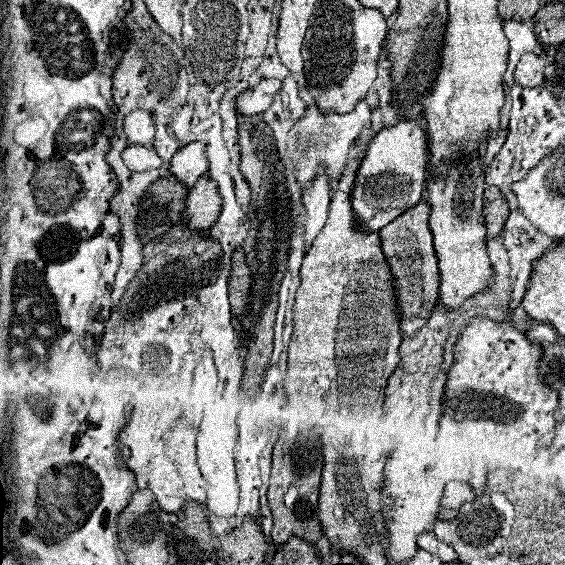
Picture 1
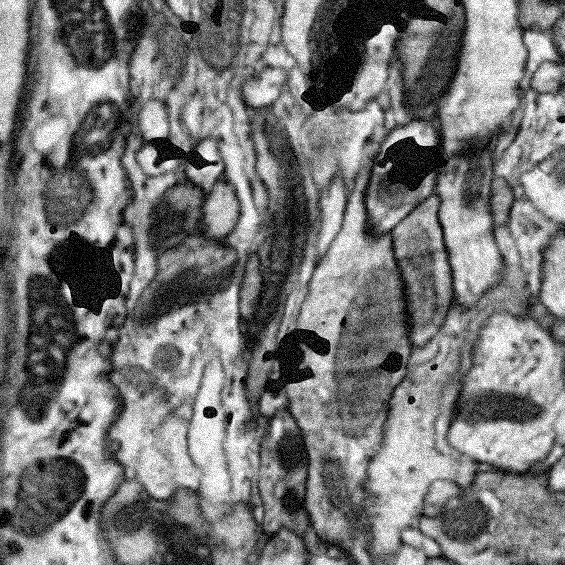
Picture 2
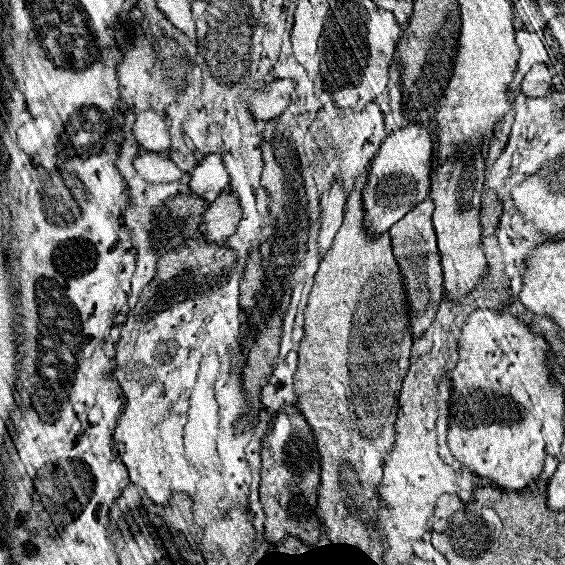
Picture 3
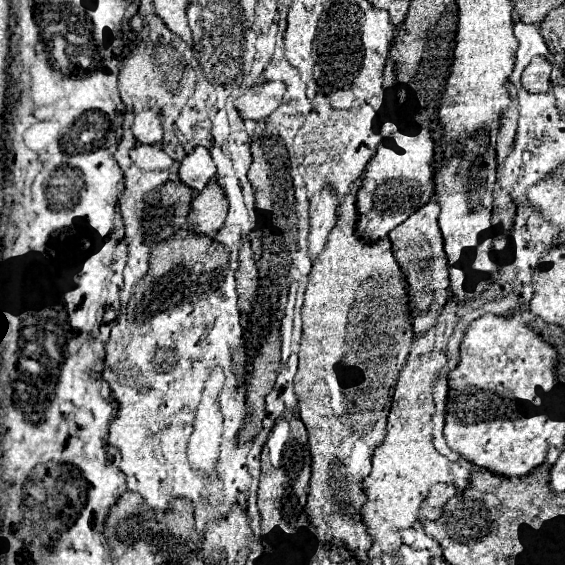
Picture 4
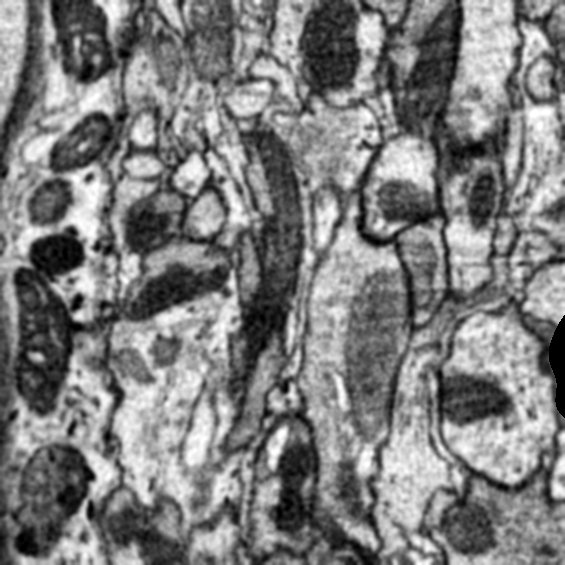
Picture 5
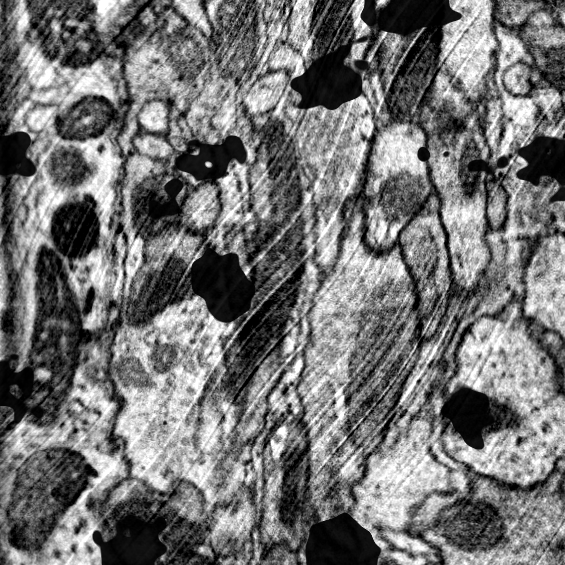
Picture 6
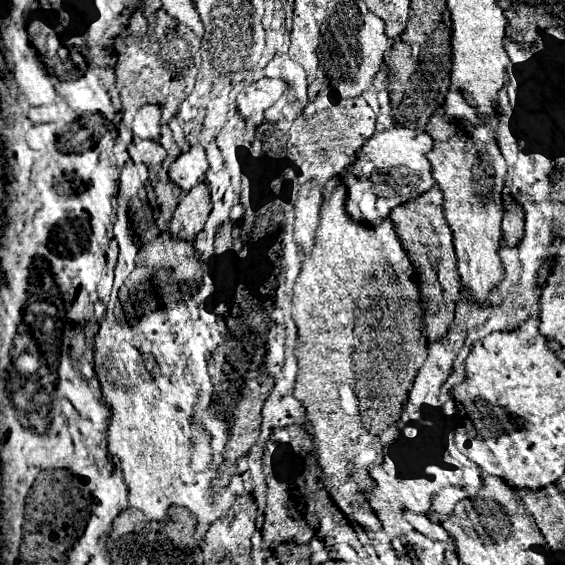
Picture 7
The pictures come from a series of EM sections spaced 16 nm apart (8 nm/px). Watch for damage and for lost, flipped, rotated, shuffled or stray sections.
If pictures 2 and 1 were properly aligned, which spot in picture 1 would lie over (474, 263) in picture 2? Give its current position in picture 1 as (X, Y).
(462, 270)

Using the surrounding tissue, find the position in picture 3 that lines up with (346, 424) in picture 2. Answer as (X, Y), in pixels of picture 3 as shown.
(363, 423)

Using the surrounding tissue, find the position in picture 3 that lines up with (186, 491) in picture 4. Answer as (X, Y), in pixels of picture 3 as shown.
(184, 484)

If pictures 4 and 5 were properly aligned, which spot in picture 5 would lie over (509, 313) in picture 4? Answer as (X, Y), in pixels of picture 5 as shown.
(500, 312)

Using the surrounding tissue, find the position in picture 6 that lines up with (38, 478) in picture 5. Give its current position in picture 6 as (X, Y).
(33, 476)

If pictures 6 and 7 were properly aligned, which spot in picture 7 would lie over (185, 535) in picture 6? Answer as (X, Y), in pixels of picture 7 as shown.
(179, 562)

